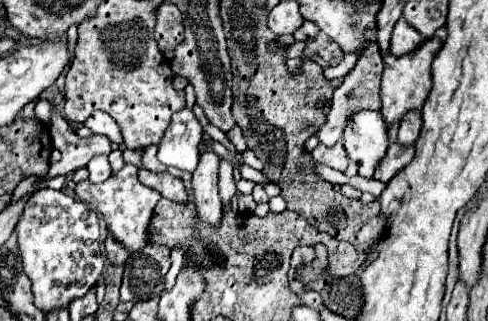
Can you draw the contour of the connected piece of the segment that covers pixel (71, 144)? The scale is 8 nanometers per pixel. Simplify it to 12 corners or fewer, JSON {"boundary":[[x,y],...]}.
{"boundary":[[51,103],[51,139],[61,151],[47,179],[109,155],[105,135],[77,137]]}

